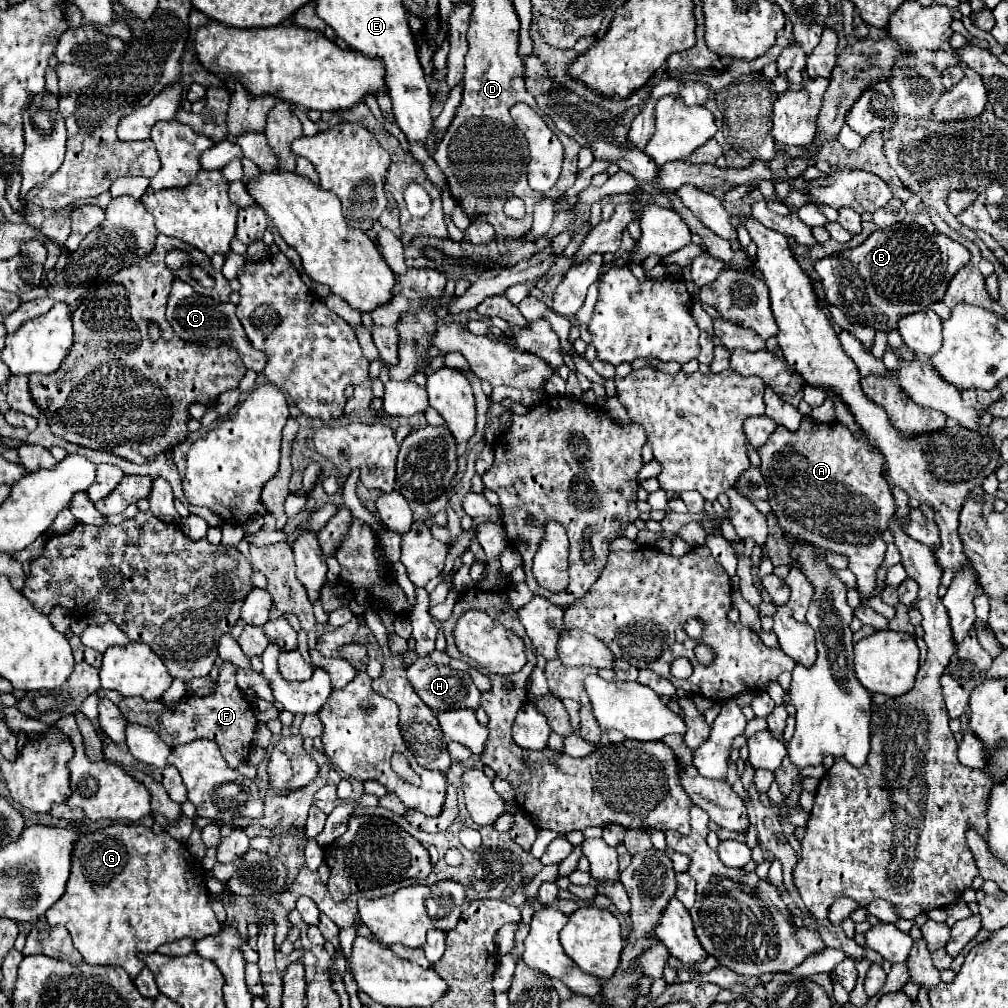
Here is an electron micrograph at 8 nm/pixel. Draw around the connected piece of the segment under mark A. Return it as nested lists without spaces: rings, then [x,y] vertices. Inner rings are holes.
[[[805,416],[797,432],[789,432],[783,426],[777,426],[767,444],[759,450],[759,456],[761,474],[767,480],[767,488],[771,488],[769,504],[781,532],[797,544],[817,544],[817,548],[847,556],[849,570],[857,578],[859,594],[869,598],[875,588],[875,570],[883,562],[887,550],[881,534],[885,532],[889,518],[895,512],[893,494],[883,476],[885,458],[881,452],[873,450],[865,438],[857,440],[851,430],[839,422],[821,424]]]

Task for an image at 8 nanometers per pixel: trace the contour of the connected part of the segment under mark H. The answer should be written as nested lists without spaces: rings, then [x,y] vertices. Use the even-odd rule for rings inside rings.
[[[419,658],[415,664],[411,664],[407,668],[407,678],[409,678],[413,690],[417,692],[417,696],[433,712],[445,712],[449,708],[471,708],[471,710],[479,708],[479,696],[481,696],[481,692],[477,690],[477,686],[473,684],[473,680],[471,680],[471,676],[467,672],[453,670],[451,666],[435,664],[435,662],[427,660],[427,658]]]

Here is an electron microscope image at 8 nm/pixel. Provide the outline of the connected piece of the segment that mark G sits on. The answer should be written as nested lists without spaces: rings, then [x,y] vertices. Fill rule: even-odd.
[[[113,824],[85,834],[79,840],[73,850],[73,868],[67,890],[63,898],[51,906],[51,912],[47,912],[45,918],[49,926],[61,924],[69,930],[73,946],[81,952],[83,960],[89,964],[119,966],[131,978],[139,976],[145,966],[145,962],[139,958],[141,954],[151,954],[165,942],[175,942],[181,938],[201,940],[221,932],[221,924],[211,910],[205,874],[185,844],[171,838],[167,832],[153,834],[147,826],[129,824]]]

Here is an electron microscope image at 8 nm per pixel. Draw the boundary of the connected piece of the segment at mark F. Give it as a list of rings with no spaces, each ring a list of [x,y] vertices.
[[[223,662],[221,664],[219,688],[215,688],[205,698],[183,696],[175,704],[175,708],[167,708],[161,700],[145,702],[145,700],[139,700],[139,698],[121,698],[119,710],[123,712],[127,722],[135,722],[135,724],[151,728],[171,748],[181,746],[181,744],[189,744],[197,738],[215,740],[223,758],[225,758],[225,762],[231,768],[237,768],[237,764],[243,762],[249,756],[249,750],[253,746],[255,726],[257,726],[257,718],[255,718],[255,710],[253,710],[251,702],[247,698],[243,698],[243,694],[237,688],[237,682],[235,682],[237,670],[239,668],[235,664]]]

